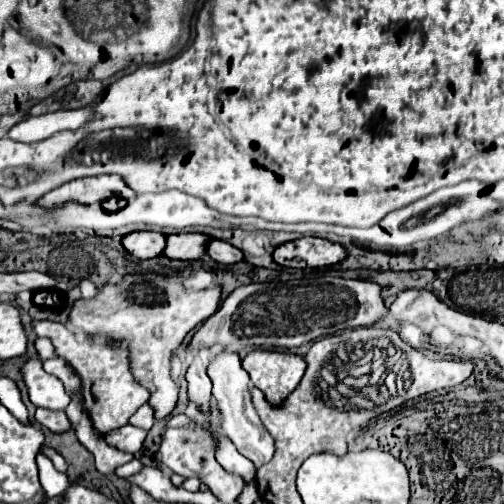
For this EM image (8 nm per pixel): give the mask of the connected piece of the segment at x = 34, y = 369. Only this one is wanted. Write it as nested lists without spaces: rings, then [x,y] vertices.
[[[38,356],[26,358],[26,364],[22,366],[22,374],[28,386],[30,402],[36,408],[66,410],[66,406],[70,404],[70,396],[64,392],[64,384],[56,376],[44,372],[42,360]]]

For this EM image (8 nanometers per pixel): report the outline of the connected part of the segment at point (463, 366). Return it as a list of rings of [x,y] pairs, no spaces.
[[[396,342],[396,348],[400,348],[406,354],[406,360],[412,370],[412,386],[402,396],[404,400],[424,396],[434,390],[452,388],[466,380],[474,364],[472,362],[460,362],[460,360],[444,360],[438,356],[424,356],[422,352],[410,348],[406,342]]]

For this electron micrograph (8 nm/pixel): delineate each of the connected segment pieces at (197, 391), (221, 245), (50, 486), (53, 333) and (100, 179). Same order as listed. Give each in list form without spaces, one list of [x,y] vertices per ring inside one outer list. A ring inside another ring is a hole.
[[[198,360],[190,364],[186,380],[189,400],[196,404],[200,412],[208,412],[212,398],[212,382],[206,368]]]
[[[212,240],[208,244],[208,256],[212,260],[216,260],[218,264],[224,264],[224,266],[232,266],[232,264],[244,260],[244,256],[238,248],[234,248],[232,244],[222,242],[222,240]]]
[[[38,450],[38,454],[36,454],[36,464],[40,470],[40,482],[42,482],[48,498],[54,498],[68,488],[68,476],[58,472],[54,468],[54,464],[50,462],[50,458],[42,454],[42,450]]]
[[[38,322],[36,324],[38,336],[48,336],[56,348],[56,354],[64,358],[82,378],[82,396],[86,412],[94,424],[94,428],[100,434],[106,434],[112,428],[128,424],[128,418],[148,402],[150,392],[138,386],[132,378],[130,366],[128,366],[128,348],[118,342],[90,342],[90,340],[76,340],[76,336],[70,332],[68,326],[58,322]]]
[[[94,176],[94,178],[78,178],[66,182],[36,200],[42,208],[54,208],[58,204],[66,204],[70,200],[78,204],[96,204],[108,198],[132,198],[134,192],[124,184],[120,176]]]

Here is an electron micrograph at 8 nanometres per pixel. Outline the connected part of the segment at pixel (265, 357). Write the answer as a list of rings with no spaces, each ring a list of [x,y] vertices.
[[[254,350],[242,360],[242,368],[246,368],[252,384],[264,392],[272,406],[282,406],[302,380],[306,362],[290,352]]]

